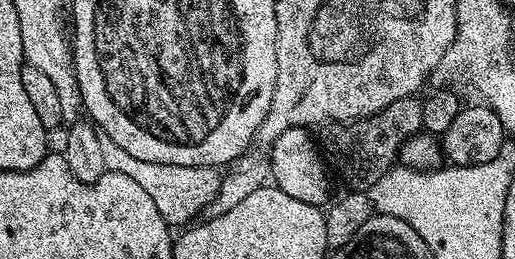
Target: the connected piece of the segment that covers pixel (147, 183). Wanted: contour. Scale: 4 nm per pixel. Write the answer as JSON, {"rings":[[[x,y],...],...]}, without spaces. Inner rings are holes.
{"rings":[[[120,150],[106,151],[105,156],[108,171],[127,174],[127,178],[132,178],[138,186],[143,186],[143,190],[151,194],[159,214],[163,214],[163,218],[170,226],[192,225],[204,213],[207,205],[215,202],[223,181],[222,173],[217,168],[139,162],[139,158],[131,158],[131,154]]]}

